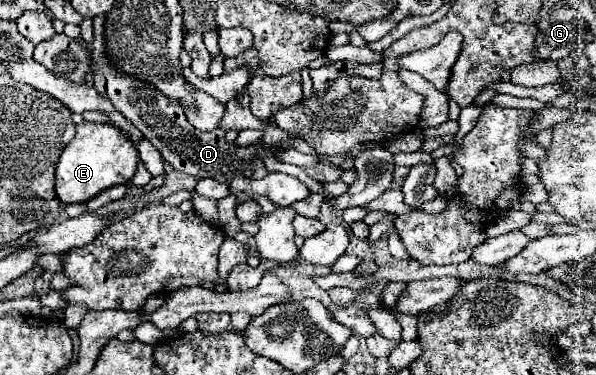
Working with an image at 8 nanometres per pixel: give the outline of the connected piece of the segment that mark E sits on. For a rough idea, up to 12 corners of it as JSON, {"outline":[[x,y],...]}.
{"outline":[[81,122],[55,170],[63,204],[125,184],[139,154],[117,128]]}

